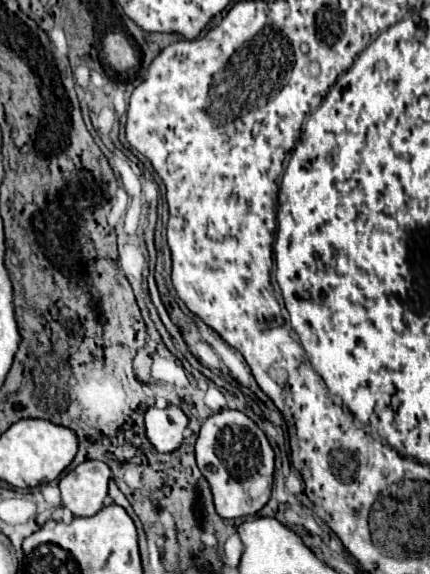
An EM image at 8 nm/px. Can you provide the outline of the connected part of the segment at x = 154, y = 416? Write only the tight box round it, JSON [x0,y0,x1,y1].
[146,406,188,452]

